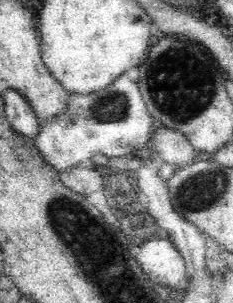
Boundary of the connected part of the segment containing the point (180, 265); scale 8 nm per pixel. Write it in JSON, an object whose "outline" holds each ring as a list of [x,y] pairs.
{"outline":[[[160,231],[141,242],[141,250],[135,261],[147,278],[155,283],[176,285],[187,271],[187,264],[177,243],[169,234]]]}

